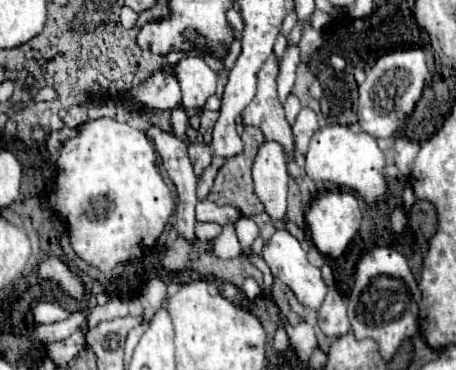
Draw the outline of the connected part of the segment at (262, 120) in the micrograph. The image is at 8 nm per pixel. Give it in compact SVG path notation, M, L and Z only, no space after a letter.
M270 56L258 74L258 92L242 112L242 124L258 126L268 142L278 142L284 148L284 154L294 160L294 136L290 124L286 122L284 108L278 100L276 76L278 62L274 56Z

